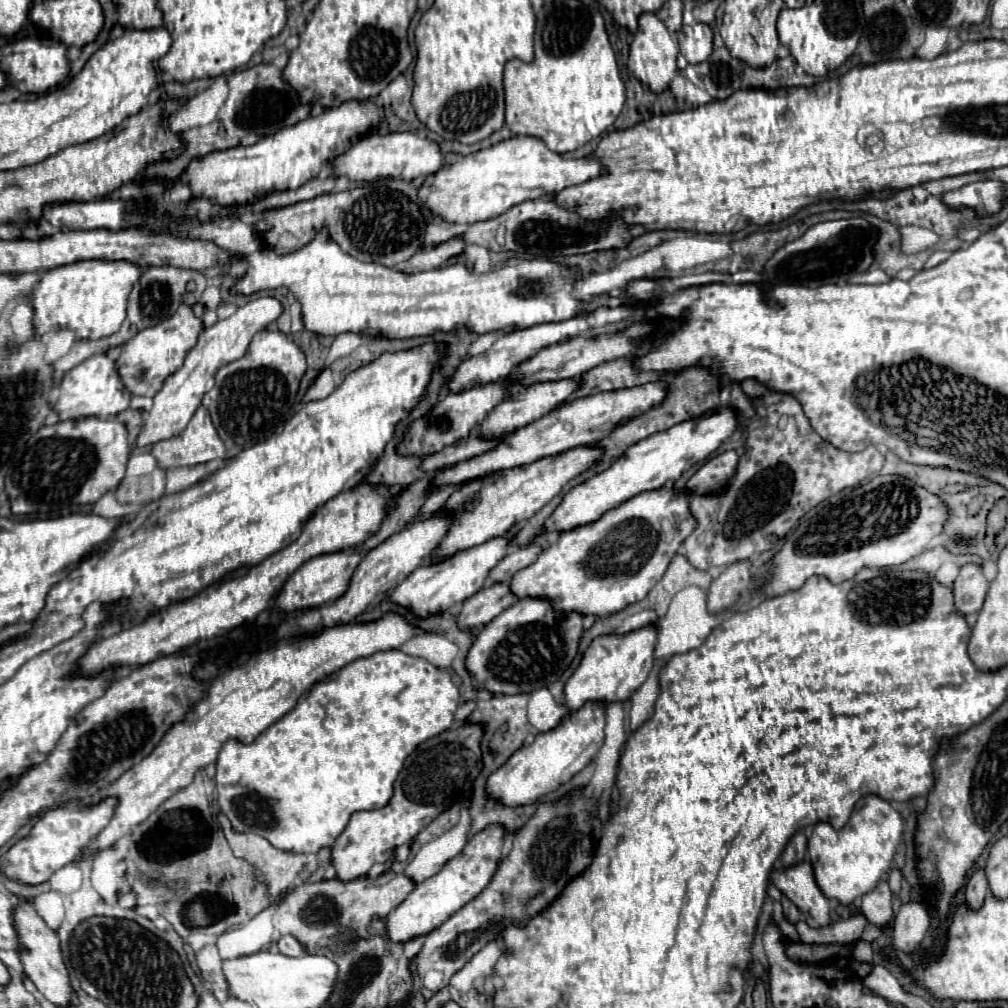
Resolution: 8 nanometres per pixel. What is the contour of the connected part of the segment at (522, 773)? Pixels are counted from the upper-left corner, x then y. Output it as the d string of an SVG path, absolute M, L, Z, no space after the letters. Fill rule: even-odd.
M585 703L575 713L563 717L563 721L545 733L539 733L535 743L521 747L507 759L503 767L487 779L487 795L505 807L533 805L541 797L557 791L567 783L575 773L579 773L603 745L603 727L605 727L605 705L603 703Z

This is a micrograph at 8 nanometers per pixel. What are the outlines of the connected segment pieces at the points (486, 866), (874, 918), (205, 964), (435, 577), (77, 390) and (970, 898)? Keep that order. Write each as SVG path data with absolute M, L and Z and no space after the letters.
M489 825L481 833L477 833L473 839L467 841L463 851L451 859L451 863L445 863L443 869L433 875L431 879L415 885L415 889L409 893L409 897L395 907L385 917L385 929L391 941L409 941L421 935L431 933L439 925L443 925L453 913L457 913L463 905L467 905L471 899L475 899L491 881L497 861L501 857L505 831L499 825Z
M883 879L879 883L879 887L875 887L875 891L863 895L861 899L861 913L865 915L865 919L871 923L871 925L877 925L877 927L883 927L891 921L893 917L893 909L891 909L891 889L887 885L887 881Z
M205 945L201 947L199 951L195 951L195 959L197 959L197 965L203 973L203 979L209 981L213 985L213 993L219 1001L225 1001L229 995L227 995L227 983L225 983L225 977L223 977L223 971L221 971L221 957L219 957L219 951L217 951L217 945Z
M499 537L499 539L487 541L479 547L461 551L459 555L445 559L443 563L425 563L425 565L417 567L403 583L399 583L391 591L389 601L409 609L419 619L427 619L429 615L443 613L449 607L453 607L455 603L461 603L461 601L469 599L471 595L475 595L479 589L483 589L487 585L487 575L489 575L491 567L495 567L507 555L507 549L509 549L509 539Z
M93 355L81 365L73 367L59 383L59 399L53 403L55 413L61 421L65 419L87 419L87 417L115 417L125 411L131 401L131 393L119 383L115 363L107 355Z
M975 871L969 881L967 881L967 887L965 887L965 895L967 895L967 907L977 911L981 909L983 901L987 899L989 895L989 885L987 885L987 879L985 879L985 873L983 871Z

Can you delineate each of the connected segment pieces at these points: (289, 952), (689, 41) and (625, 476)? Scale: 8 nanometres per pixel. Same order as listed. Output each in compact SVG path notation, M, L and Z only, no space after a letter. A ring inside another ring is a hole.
M285 935L277 941L277 947L279 947L279 953L287 955L287 957L299 957L299 955L305 955L303 947L299 947L299 941L291 935Z
M705 23L683 27L679 31L679 47L689 63L705 61L713 51L713 33Z
M719 411L715 415L703 415L703 419L693 419L691 423L679 423L679 427L671 427L669 431L661 431L655 433L635 445L631 445L609 469L593 475L591 479L579 483L577 487L573 487L569 493L563 495L563 501L555 507L555 511L547 517L545 521L545 533L553 533L553 531L571 531L577 529L581 525L591 525L595 523L603 513L607 513L609 509L615 509L617 505L625 503L627 499L643 493L643 491L653 491L653 489L661 489L661 487L669 485L677 481L681 477L683 471L687 471L691 465L695 465L697 461L703 461L705 457L709 457L725 439L731 437L731 433L737 429L735 423L735 415L731 415L731 411Z

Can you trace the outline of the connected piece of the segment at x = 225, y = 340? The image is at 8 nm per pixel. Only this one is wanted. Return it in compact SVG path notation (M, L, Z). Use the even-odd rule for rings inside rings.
M259 297L259 299L249 301L243 307L239 307L229 319L217 321L213 327L203 329L197 345L187 353L183 367L179 371L175 371L173 375L169 375L165 379L161 391L153 397L153 409L145 415L143 429L137 437L137 447L147 447L147 445L153 445L161 439L171 439L171 437L179 435L187 427L191 415L201 405L203 395L215 385L213 377L215 377L217 369L239 359L239 357L243 357L247 347L249 347L251 337L257 331L267 329L281 315L281 311L283 311L283 307L277 299Z

